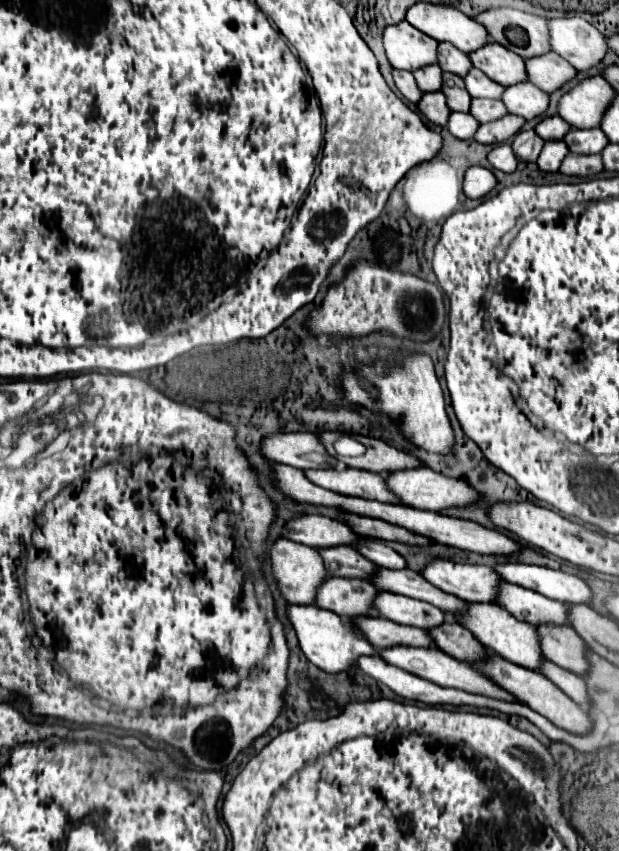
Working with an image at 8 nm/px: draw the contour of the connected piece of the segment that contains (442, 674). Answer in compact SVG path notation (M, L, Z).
M392 646L392 648L384 648L378 650L380 658L388 664L394 664L410 674L416 674L420 678L426 678L438 686L448 686L448 688L460 688L466 692L484 692L486 696L504 696L504 700L516 700L514 696L508 696L508 692L500 692L500 688L496 688L496 684L488 684L488 680L484 680L482 676L476 676L476 672L472 672L472 668L464 668L464 662L440 652L438 648L414 648L414 646Z

